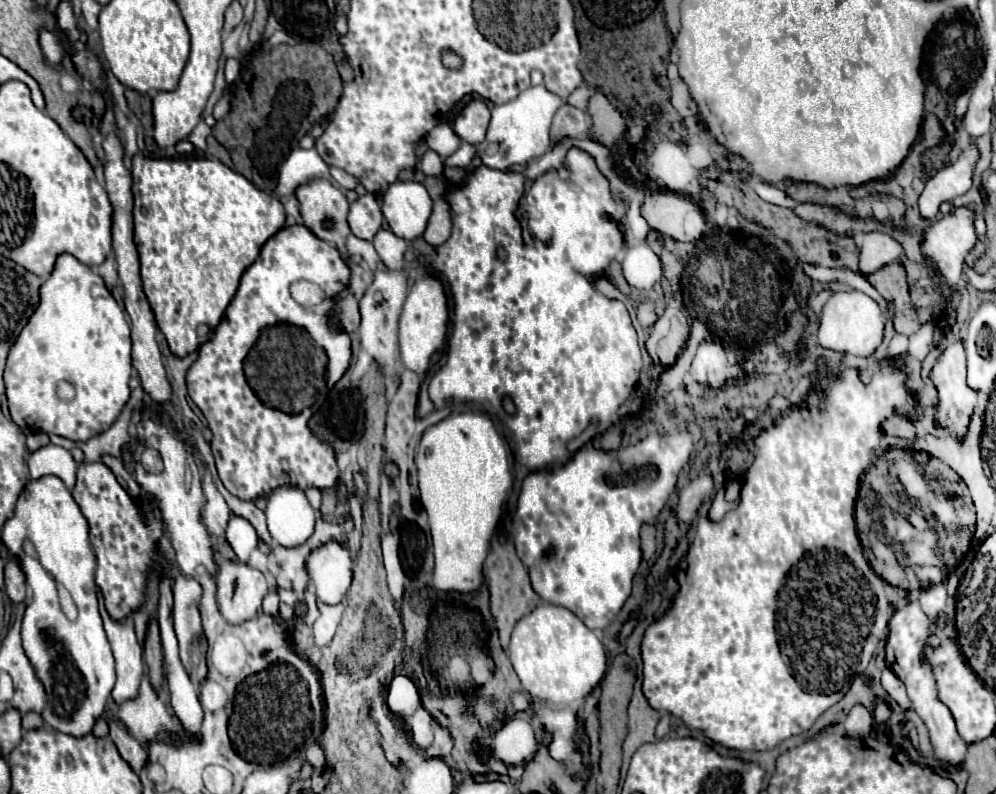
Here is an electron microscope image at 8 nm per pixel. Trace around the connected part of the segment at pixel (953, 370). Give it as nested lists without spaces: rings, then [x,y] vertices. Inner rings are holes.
[[[954,343],[944,351],[940,363],[932,371],[932,381],[934,381],[934,385],[938,389],[938,397],[940,397],[938,425],[952,431],[956,437],[962,437],[968,429],[968,421],[970,421],[970,415],[974,413],[974,405],[976,405],[978,397],[966,385],[966,359],[964,359],[964,349],[960,343]]]

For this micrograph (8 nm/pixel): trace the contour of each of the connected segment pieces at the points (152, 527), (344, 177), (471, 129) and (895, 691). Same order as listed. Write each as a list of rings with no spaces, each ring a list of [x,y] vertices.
[[[96,461],[96,463],[80,463],[78,465],[78,479],[76,479],[76,487],[74,487],[74,501],[78,503],[82,515],[86,517],[88,525],[90,525],[90,543],[92,549],[96,553],[96,585],[100,587],[102,595],[104,595],[104,603],[106,609],[110,613],[110,617],[114,617],[114,621],[124,621],[128,615],[132,615],[134,611],[138,611],[144,601],[146,601],[146,583],[152,575],[152,563],[160,561],[166,551],[162,547],[164,541],[164,525],[162,519],[158,517],[158,509],[156,509],[156,501],[148,495],[140,495],[140,497],[130,497],[122,485],[118,483],[118,479],[114,477],[114,473],[110,471],[110,467],[106,467],[104,463]]]
[[[330,167],[330,175],[334,177],[334,181],[342,187],[342,189],[354,189],[358,185],[358,181],[354,181],[354,177],[350,177],[350,173],[338,169],[338,167]]]
[[[476,99],[476,101],[468,103],[464,107],[464,111],[456,117],[456,121],[454,121],[456,123],[456,135],[470,145],[478,145],[486,137],[488,121],[490,121],[490,111],[488,111],[486,103]]]
[[[884,669],[882,671],[882,687],[888,691],[888,695],[902,707],[902,711],[910,711],[912,705],[910,705],[910,699],[906,695],[906,687],[902,685],[902,681],[890,671],[890,669]]]

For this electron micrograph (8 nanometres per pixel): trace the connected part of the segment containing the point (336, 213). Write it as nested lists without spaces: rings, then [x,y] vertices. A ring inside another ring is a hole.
[[[312,179],[306,185],[296,189],[296,199],[300,201],[300,215],[302,221],[312,233],[332,245],[346,255],[346,237],[350,235],[346,215],[348,215],[348,201],[344,193],[334,187],[328,179]],[[332,219],[334,227],[324,229],[322,221]]]

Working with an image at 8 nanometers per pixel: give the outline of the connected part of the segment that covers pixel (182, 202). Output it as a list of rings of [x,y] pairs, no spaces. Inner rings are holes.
[[[134,155],[132,179],[134,241],[140,255],[142,287],[170,351],[176,357],[186,357],[212,337],[236,295],[242,273],[256,261],[262,245],[284,227],[284,205],[276,197],[256,189],[246,177],[226,167],[222,161],[204,157],[148,159]]]

